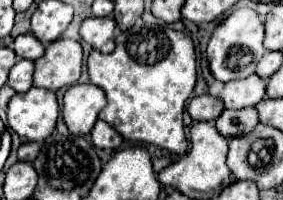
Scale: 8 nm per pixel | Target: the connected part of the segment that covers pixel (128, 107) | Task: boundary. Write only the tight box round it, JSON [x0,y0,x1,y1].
[88,21,196,155]

